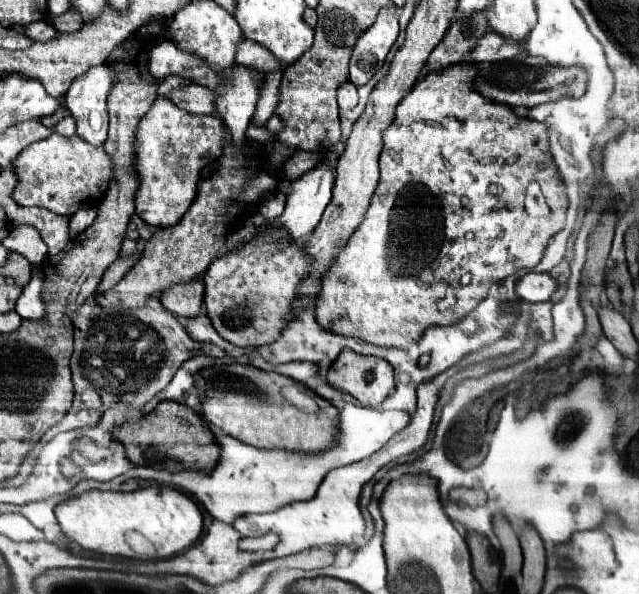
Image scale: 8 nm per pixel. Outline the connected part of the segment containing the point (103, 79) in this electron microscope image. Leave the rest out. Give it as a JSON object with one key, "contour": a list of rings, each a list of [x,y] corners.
{"contour":[[[97,65],[97,67],[91,67],[85,75],[79,75],[67,95],[63,97],[63,103],[65,107],[69,109],[71,115],[65,115],[57,125],[55,125],[55,131],[61,133],[63,137],[71,137],[75,135],[75,121],[77,121],[77,135],[83,137],[85,141],[93,143],[93,145],[103,145],[105,139],[107,139],[107,105],[105,105],[105,99],[109,95],[109,89],[111,89],[111,83],[113,83],[113,71],[105,65]]]}

